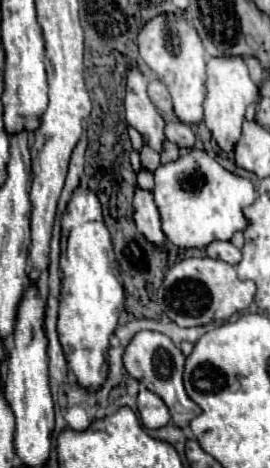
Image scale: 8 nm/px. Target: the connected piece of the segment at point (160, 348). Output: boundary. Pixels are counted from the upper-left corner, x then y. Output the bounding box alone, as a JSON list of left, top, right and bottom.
[124,331,200,427]

